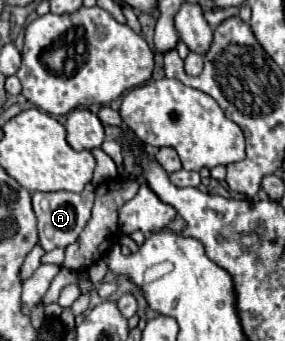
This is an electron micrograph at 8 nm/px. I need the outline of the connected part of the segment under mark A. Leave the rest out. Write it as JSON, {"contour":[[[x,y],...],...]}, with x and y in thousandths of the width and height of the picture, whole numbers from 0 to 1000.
{"contour":[[[302,543],[288,566],[196,560],[196,566],[112,566],[112,607],[133,636],[133,689],[140,724],[154,736],[182,736],[196,724],[232,724],[260,713],[316,642],[316,619],[330,601],[330,548]]]}

